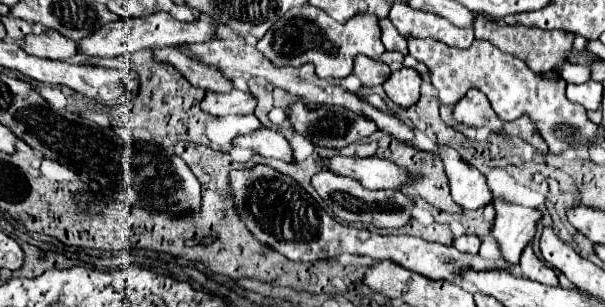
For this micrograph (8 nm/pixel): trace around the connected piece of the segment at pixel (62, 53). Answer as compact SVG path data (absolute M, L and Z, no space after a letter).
M45 30L43 34L35 36L29 34L23 42L23 50L27 50L33 56L39 58L49 58L49 60L69 60L71 56L75 56L79 52L77 42L67 40L63 34L55 32L55 30Z

